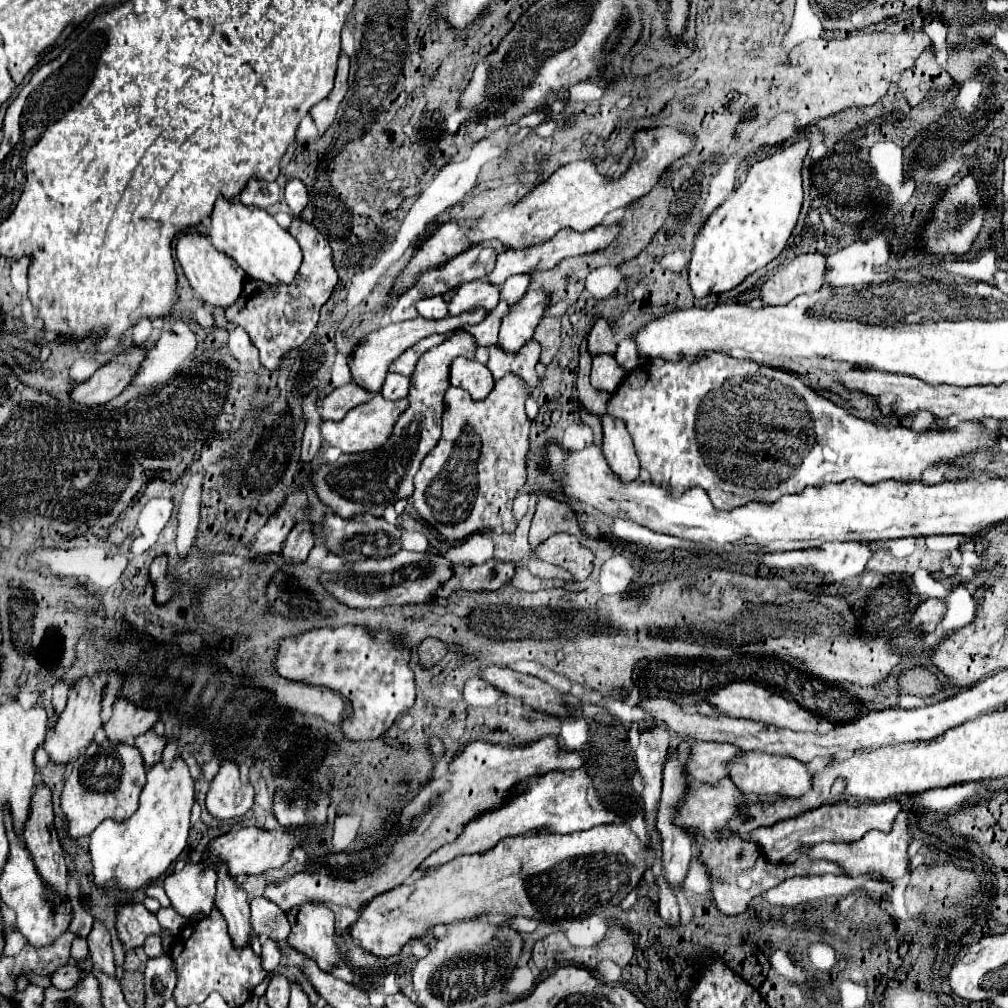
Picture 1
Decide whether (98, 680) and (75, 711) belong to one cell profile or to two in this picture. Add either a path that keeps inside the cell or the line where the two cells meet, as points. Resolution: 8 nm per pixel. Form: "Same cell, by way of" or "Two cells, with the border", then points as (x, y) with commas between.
Same cell, by way of (95, 700)

